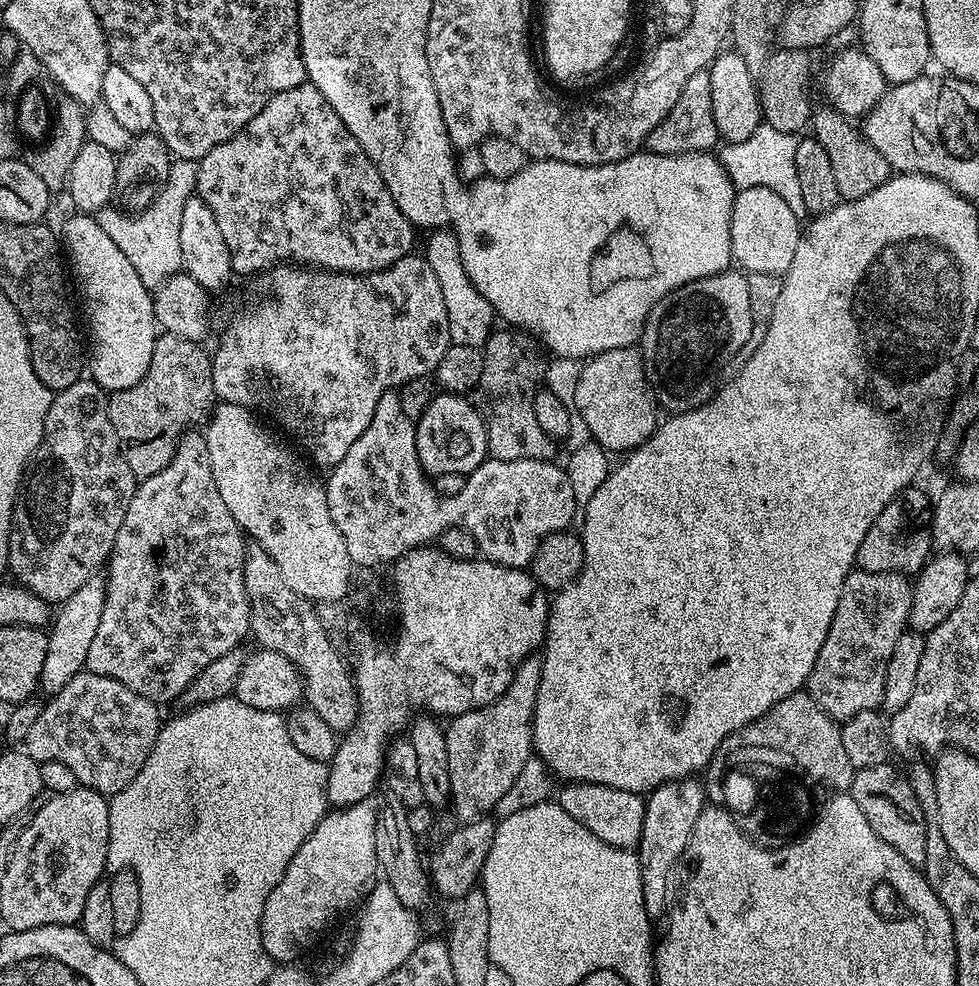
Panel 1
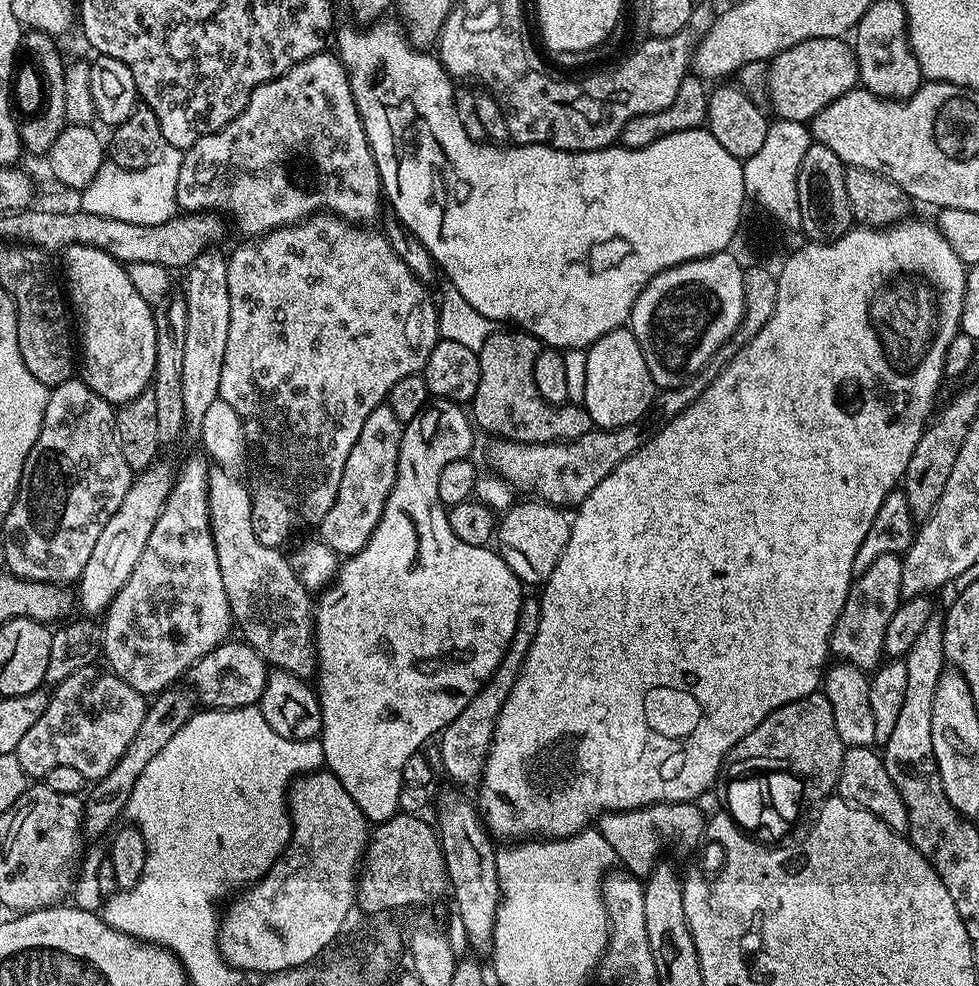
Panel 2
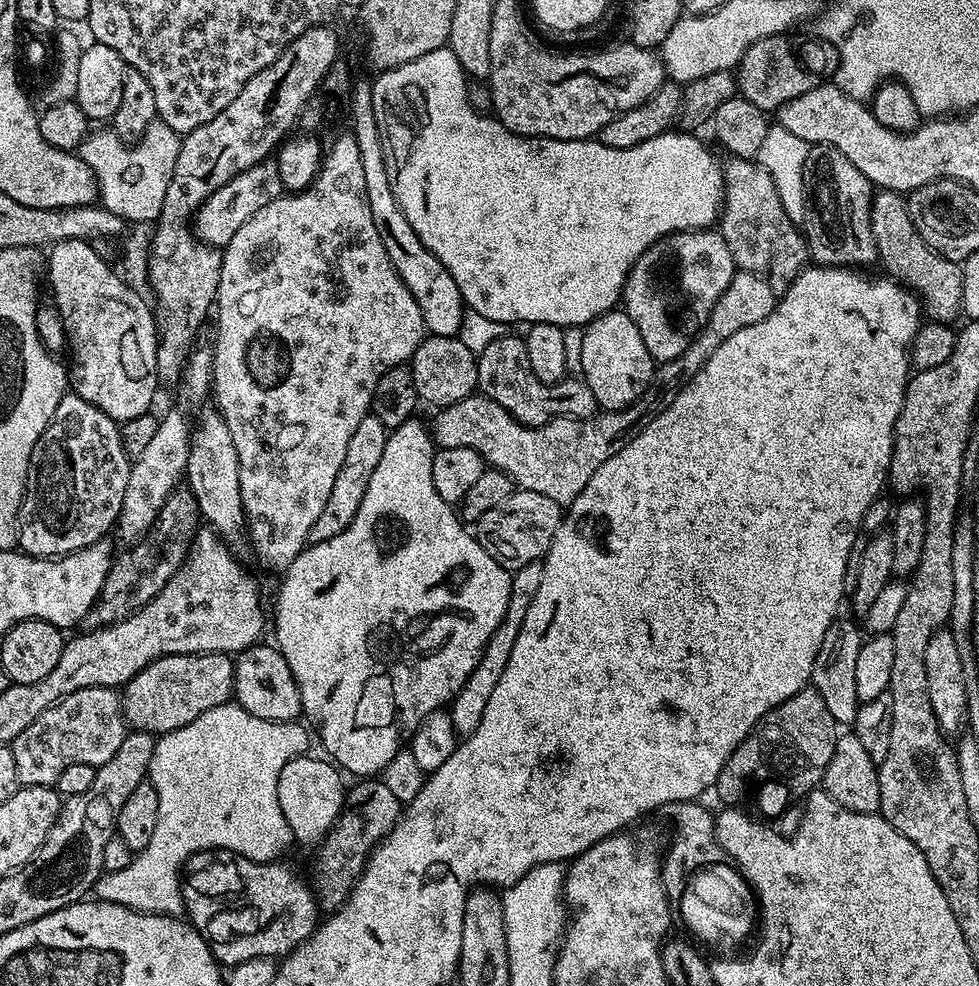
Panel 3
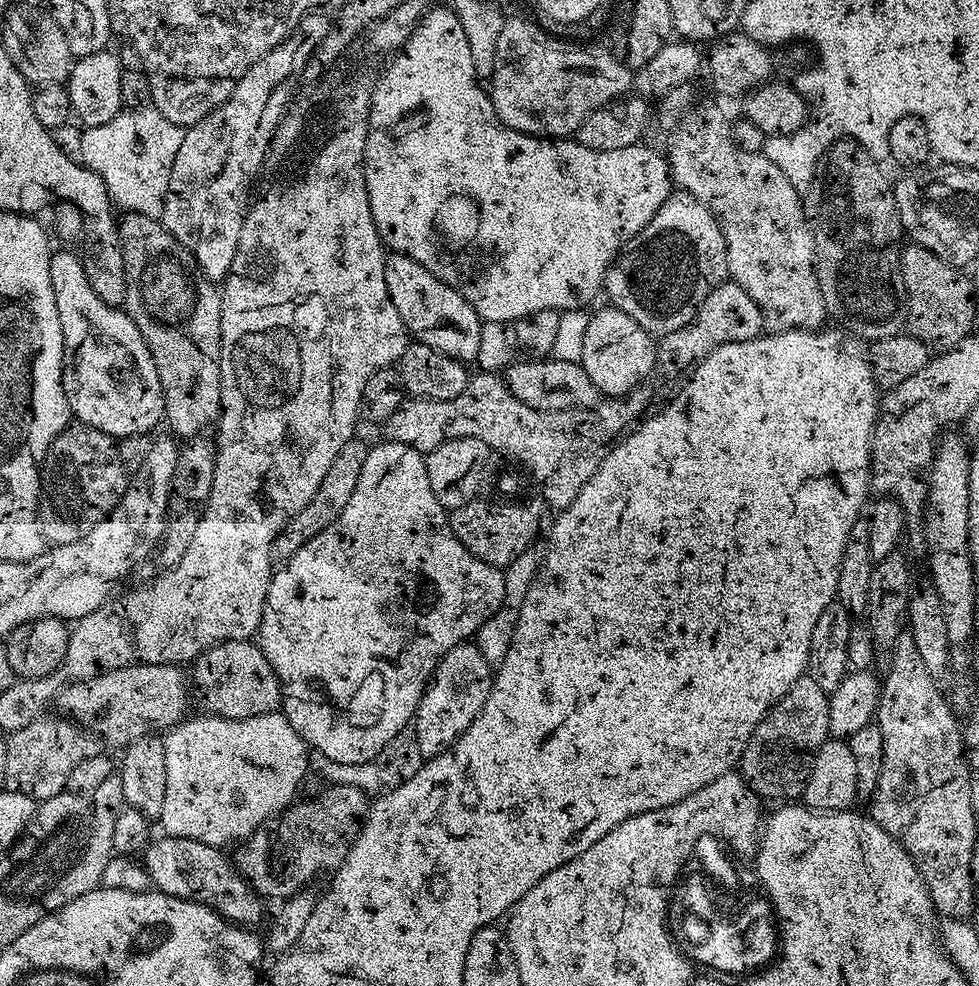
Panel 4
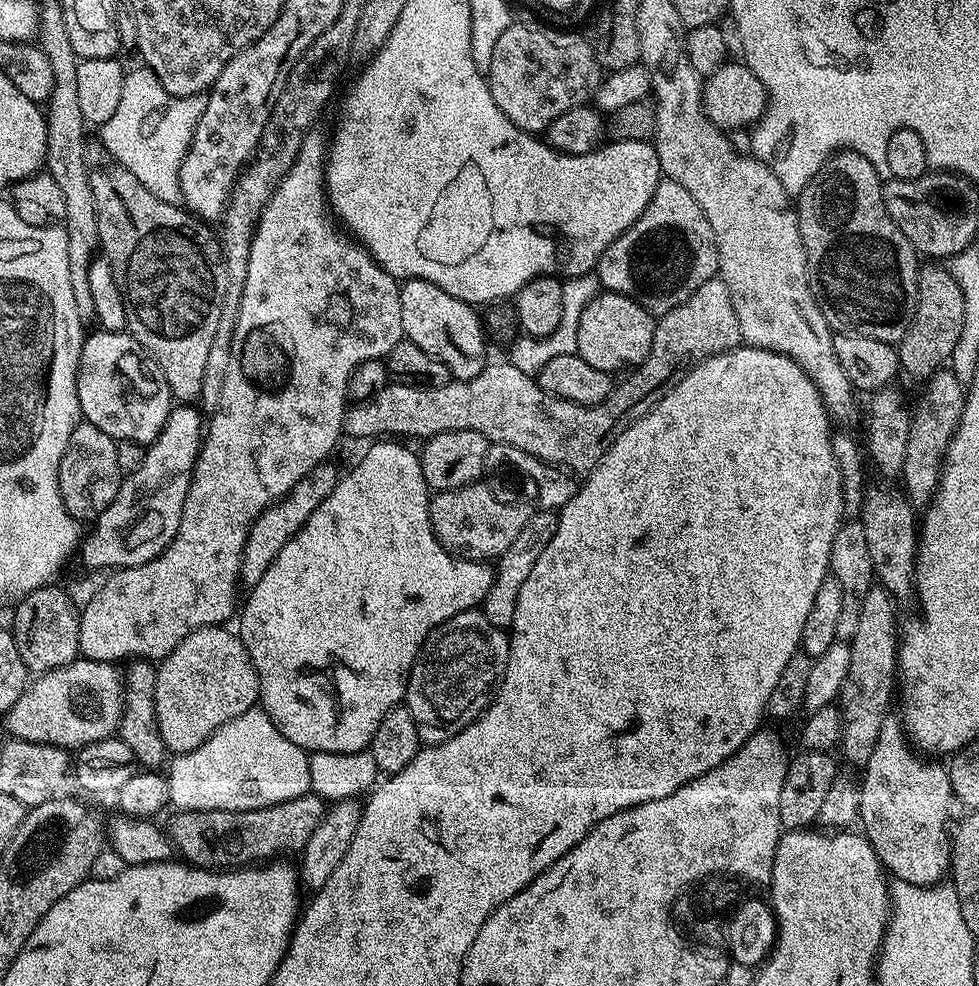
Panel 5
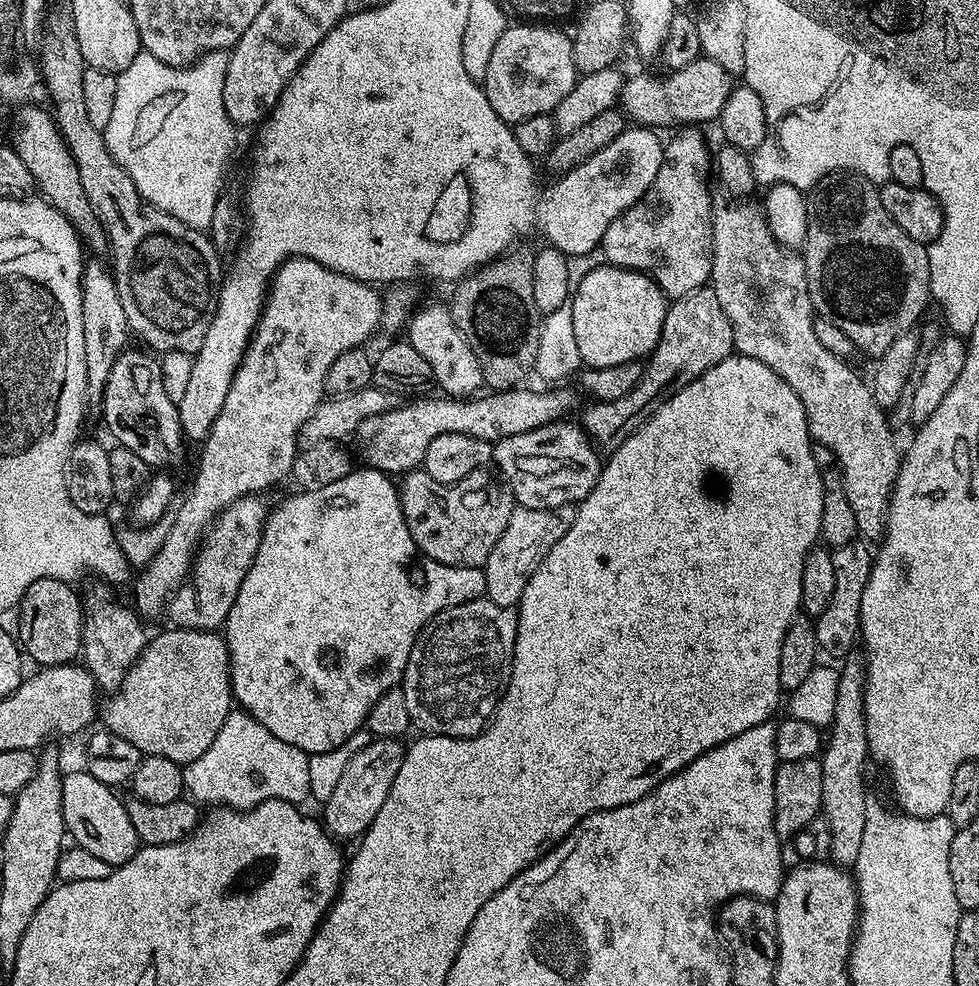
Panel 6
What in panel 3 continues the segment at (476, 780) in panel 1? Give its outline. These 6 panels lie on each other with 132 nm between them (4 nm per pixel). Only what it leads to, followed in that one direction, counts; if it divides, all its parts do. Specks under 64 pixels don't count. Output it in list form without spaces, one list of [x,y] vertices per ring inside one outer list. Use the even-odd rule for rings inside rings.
[[[533,562],[515,569],[511,573],[510,602],[506,606],[506,614],[502,622],[498,622],[498,630],[490,634],[490,642],[482,650],[482,658],[478,658],[478,666],[474,666],[474,674],[466,678],[462,690],[452,699],[450,715],[457,737],[469,736],[478,730],[478,722],[482,722],[482,713],[486,711],[486,701],[494,690],[498,678],[502,678],[502,670],[506,670],[506,662],[510,658],[510,650],[514,650],[514,641],[518,639],[518,630],[522,630],[522,618],[526,618],[526,610],[530,610],[530,602],[534,602],[534,594],[538,594],[538,586],[542,583],[542,563]]]

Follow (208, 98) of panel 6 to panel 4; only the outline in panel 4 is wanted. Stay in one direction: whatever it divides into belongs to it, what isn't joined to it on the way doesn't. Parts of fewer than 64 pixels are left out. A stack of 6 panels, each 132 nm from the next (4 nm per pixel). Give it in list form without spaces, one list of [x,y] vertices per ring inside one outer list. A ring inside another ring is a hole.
[[[145,106],[121,110],[115,118],[98,126],[85,127],[80,136],[80,148],[96,156],[108,156],[106,179],[109,185],[132,184],[133,205],[147,216],[159,217],[170,180],[170,170],[182,144],[185,129],[170,122],[157,108]]]

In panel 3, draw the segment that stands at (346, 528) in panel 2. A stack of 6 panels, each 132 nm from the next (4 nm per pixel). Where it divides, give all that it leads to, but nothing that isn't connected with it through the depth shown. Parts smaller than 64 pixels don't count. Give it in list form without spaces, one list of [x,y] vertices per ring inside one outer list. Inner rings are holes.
[[[371,414],[364,416],[362,422],[354,430],[354,438],[350,438],[350,446],[346,446],[346,462],[342,462],[342,470],[338,470],[338,478],[334,478],[334,490],[330,490],[330,498],[326,502],[326,510],[318,514],[318,522],[308,535],[309,541],[328,540],[334,534],[346,530],[358,514],[358,506],[362,504],[362,494],[366,494],[366,485],[370,483],[370,474],[374,474],[374,466],[378,466],[382,458],[382,450],[386,450],[389,429],[384,427],[378,418]]]

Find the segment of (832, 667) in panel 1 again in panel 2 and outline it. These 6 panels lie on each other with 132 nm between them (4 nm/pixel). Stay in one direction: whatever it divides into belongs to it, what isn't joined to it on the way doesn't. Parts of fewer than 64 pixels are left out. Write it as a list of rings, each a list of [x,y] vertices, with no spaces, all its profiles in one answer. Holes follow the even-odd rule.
[[[882,554],[882,558],[870,562],[864,573],[853,579],[842,614],[838,614],[838,622],[832,631],[830,652],[837,661],[865,670],[875,669],[881,663],[886,626],[890,626],[890,618],[894,618],[894,610],[898,610],[902,599],[902,564],[899,555]]]

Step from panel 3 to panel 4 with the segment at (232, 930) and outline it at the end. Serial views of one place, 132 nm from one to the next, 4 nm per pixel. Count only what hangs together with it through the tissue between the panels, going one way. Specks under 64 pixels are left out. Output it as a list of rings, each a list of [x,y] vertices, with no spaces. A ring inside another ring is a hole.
[[[167,834],[161,835],[161,840],[153,839],[142,853],[142,863],[148,871],[148,878],[151,887],[157,892],[165,892],[171,896],[177,896],[183,900],[189,898],[198,901],[200,904],[208,904],[218,915],[231,920],[233,924],[241,926],[256,926],[260,915],[264,912],[265,901],[260,893],[248,884],[244,875],[240,873],[234,863],[233,857],[228,856],[223,847],[207,844],[194,838],[178,838]]]

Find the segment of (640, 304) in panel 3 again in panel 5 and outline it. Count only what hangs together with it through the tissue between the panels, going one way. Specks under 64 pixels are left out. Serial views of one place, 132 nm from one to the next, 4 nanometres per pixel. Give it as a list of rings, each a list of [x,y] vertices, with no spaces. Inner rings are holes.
[[[664,178],[654,190],[646,210],[642,210],[640,217],[602,253],[594,271],[600,277],[601,289],[629,296],[647,312],[663,314],[674,310],[674,306],[682,306],[698,286],[717,275],[719,267],[714,230],[710,230],[702,206],[698,206],[695,198],[684,187],[678,186],[678,182]]]

